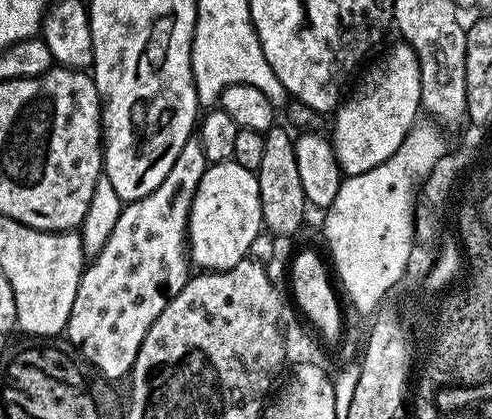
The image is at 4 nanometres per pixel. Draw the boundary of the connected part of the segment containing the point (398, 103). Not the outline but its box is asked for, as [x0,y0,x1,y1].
[329,40,422,177]

